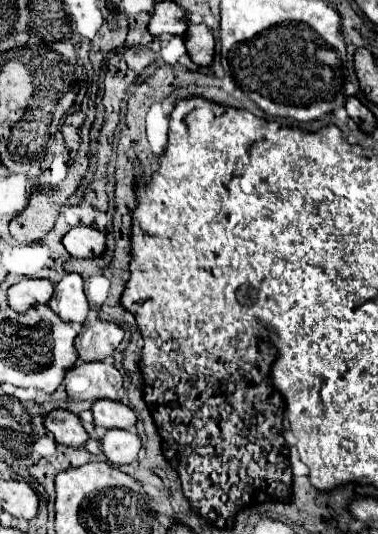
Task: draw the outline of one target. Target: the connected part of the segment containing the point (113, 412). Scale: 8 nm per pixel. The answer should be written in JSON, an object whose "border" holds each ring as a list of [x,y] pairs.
{"border":[[[96,401],[92,405],[94,423],[104,429],[130,429],[136,425],[136,415],[120,401]]]}

